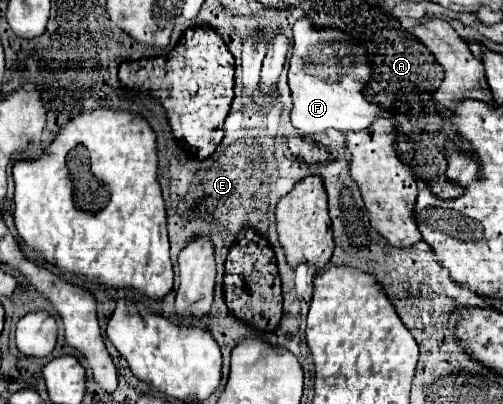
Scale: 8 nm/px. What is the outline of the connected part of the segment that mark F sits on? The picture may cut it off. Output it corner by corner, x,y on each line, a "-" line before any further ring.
291,56
289,88
293,98
291,124
303,134
319,134
329,128
335,128
341,132
365,130
375,120
375,116
379,116
379,112
383,110
377,104
371,104
371,102
365,104
365,98
363,98
363,104
351,104
351,98
347,98
345,88
339,82
331,82
331,80
319,78
319,74
311,74
311,68
305,56

